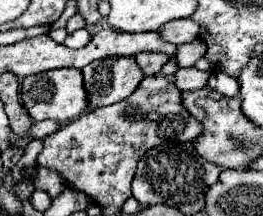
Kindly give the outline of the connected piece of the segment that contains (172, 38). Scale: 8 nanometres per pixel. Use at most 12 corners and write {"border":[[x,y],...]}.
{"border":[[192,19],[170,21],[160,33],[170,43],[190,43],[200,37]]}

